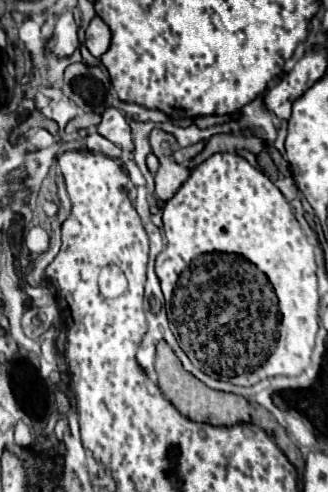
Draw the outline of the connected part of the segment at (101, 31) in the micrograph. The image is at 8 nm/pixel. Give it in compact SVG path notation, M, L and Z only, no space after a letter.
M95 17L89 23L89 27L85 31L85 45L87 45L87 49L91 51L93 57L101 57L109 49L109 45L111 45L111 31L99 17Z

